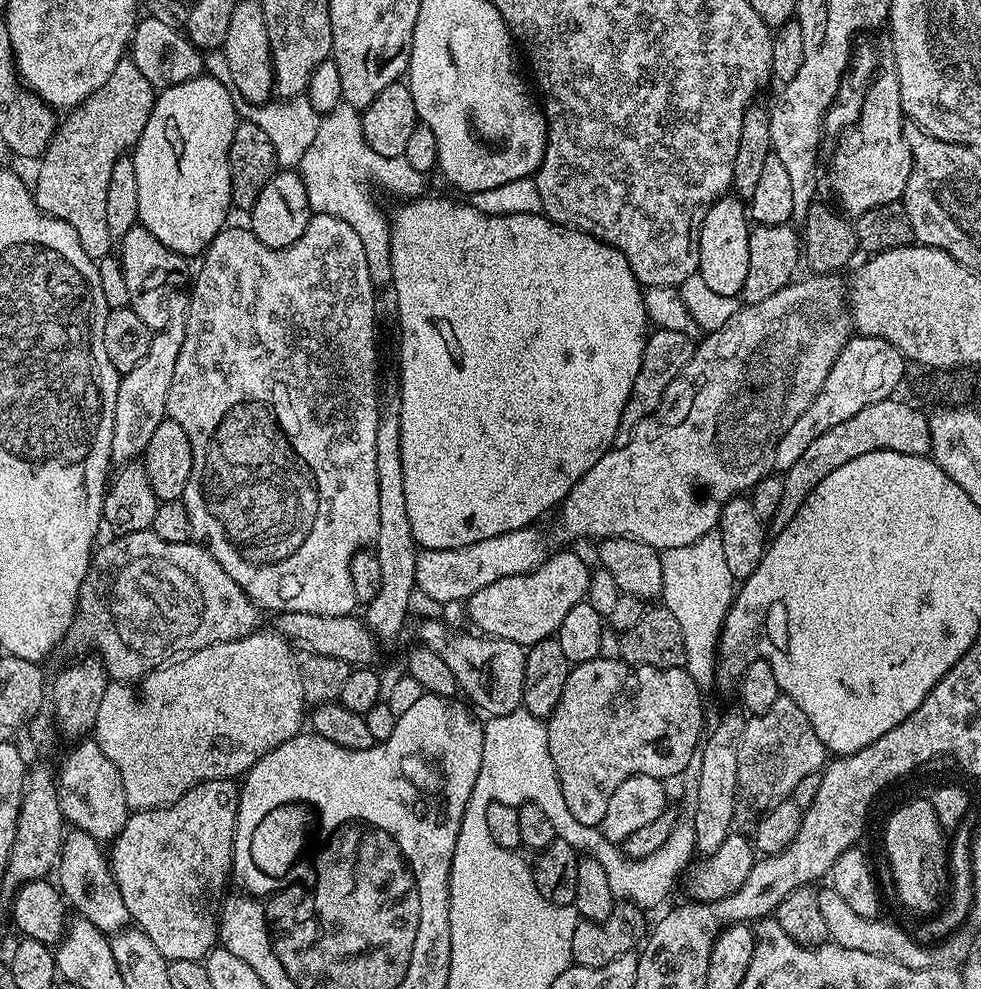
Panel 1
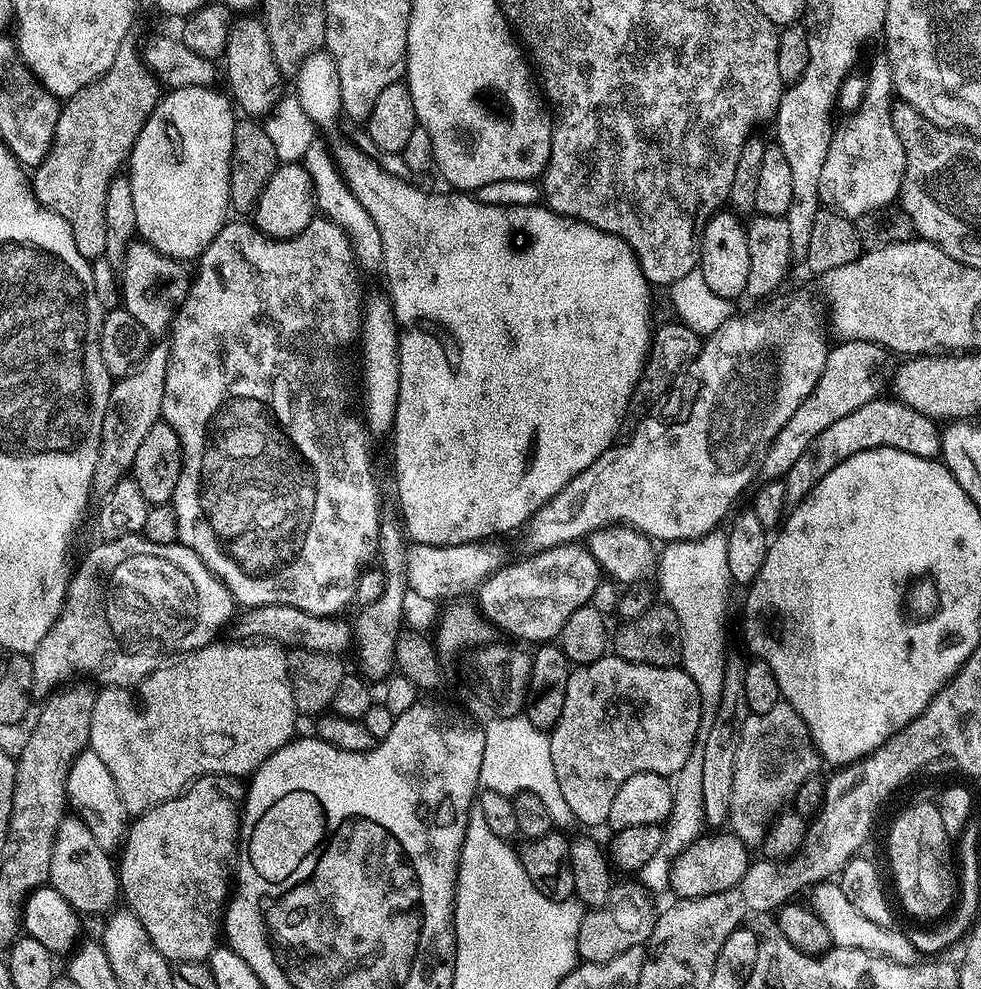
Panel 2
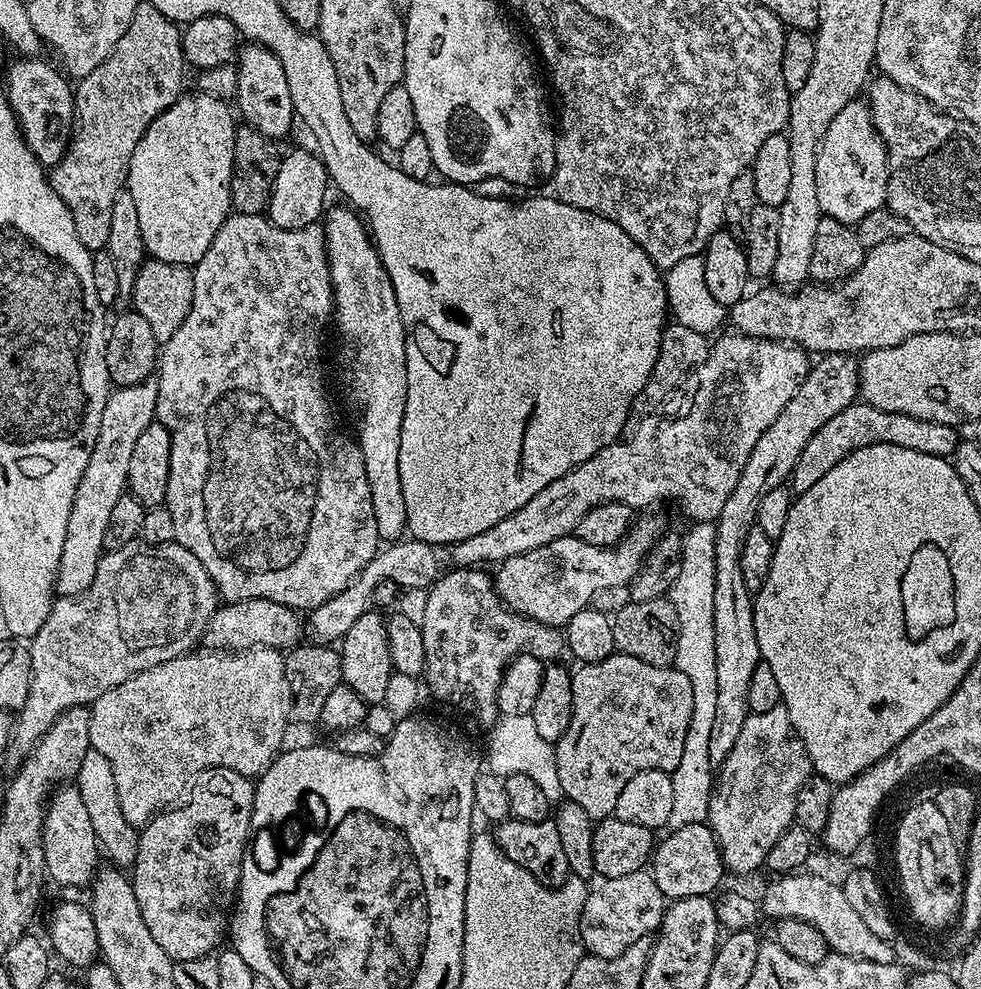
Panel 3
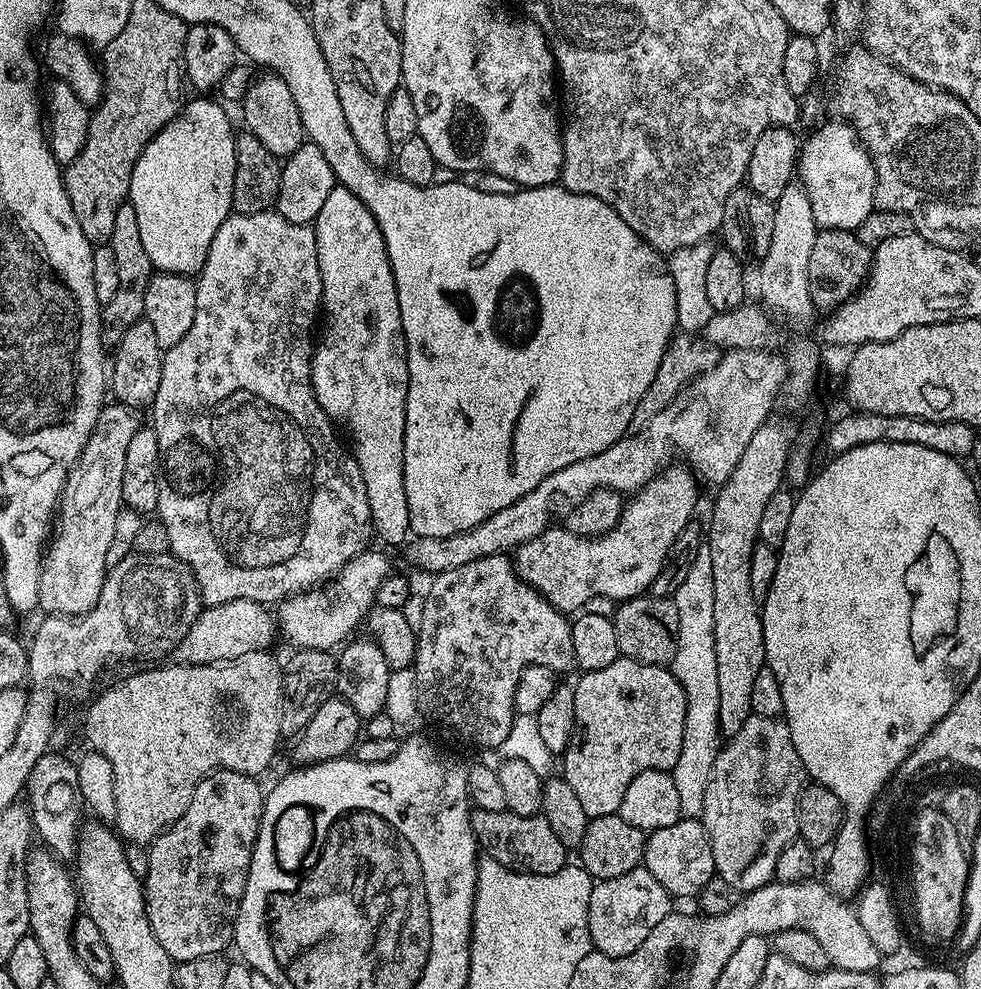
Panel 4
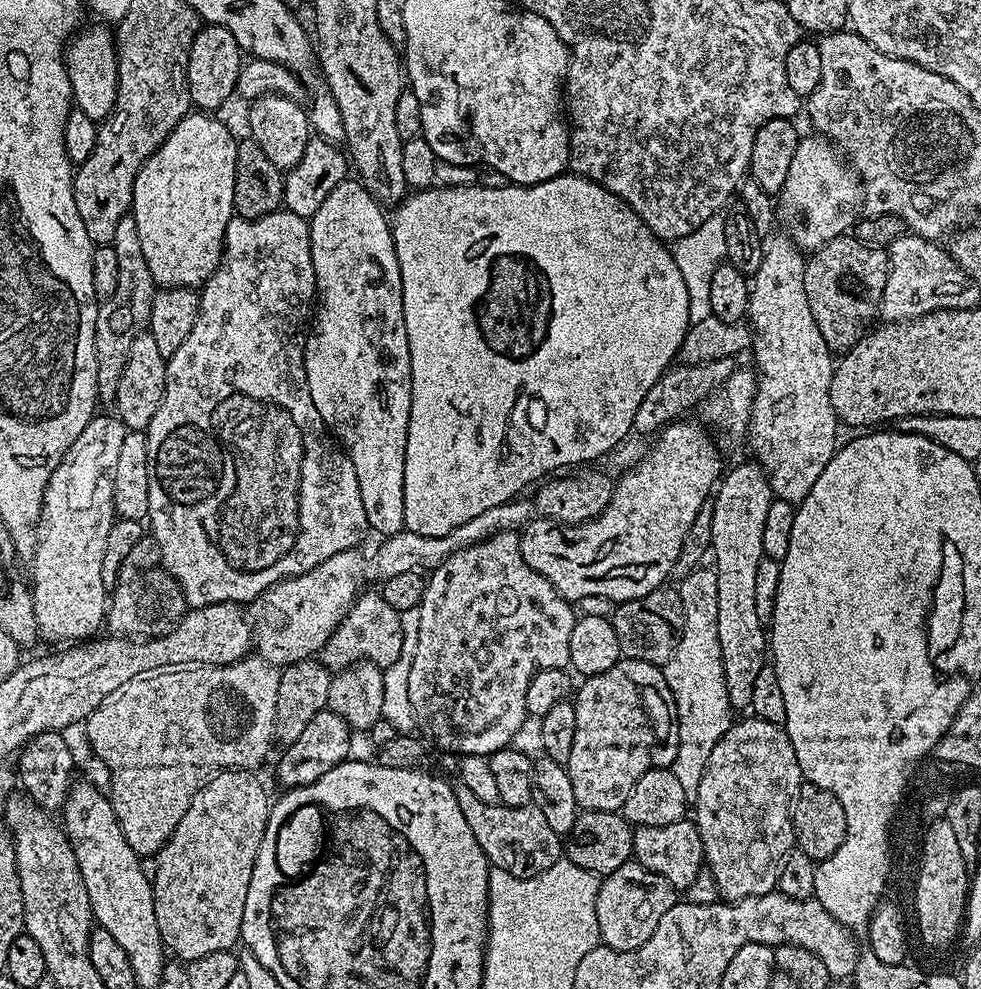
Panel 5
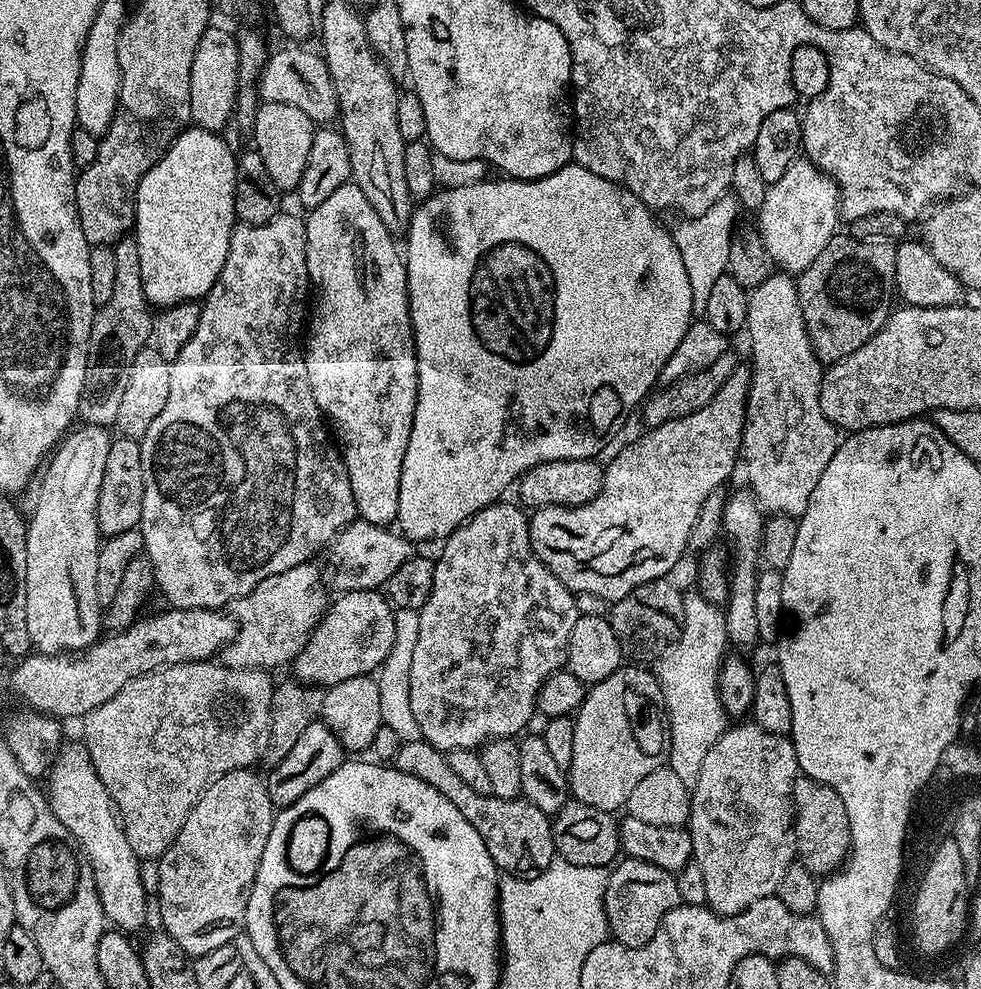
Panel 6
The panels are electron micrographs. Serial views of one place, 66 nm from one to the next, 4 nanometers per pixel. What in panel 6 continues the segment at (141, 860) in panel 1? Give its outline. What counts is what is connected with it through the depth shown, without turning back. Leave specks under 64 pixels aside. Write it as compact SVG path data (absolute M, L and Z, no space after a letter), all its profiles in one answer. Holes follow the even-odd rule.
M252 768L230 770L230 774L222 774L222 778L218 778L218 782L211 784L200 795L194 810L190 810L189 816L186 817L186 822L182 822L182 830L178 830L178 838L174 838L172 845L161 854L159 858L161 882L158 889L160 920L164 923L161 925L163 931L167 932L170 938L174 938L174 942L178 942L178 946L182 946L182 950L187 952L189 957L195 958L202 954L210 954L210 950L218 950L218 946L233 943L237 939L235 936L239 932L241 935L245 931L244 919L246 918L246 906L250 902L250 890L254 886L254 878L258 874L258 862L262 862L262 850L266 850L266 841L270 838L270 830L274 826L276 814L277 809L272 803L263 775L259 776Z

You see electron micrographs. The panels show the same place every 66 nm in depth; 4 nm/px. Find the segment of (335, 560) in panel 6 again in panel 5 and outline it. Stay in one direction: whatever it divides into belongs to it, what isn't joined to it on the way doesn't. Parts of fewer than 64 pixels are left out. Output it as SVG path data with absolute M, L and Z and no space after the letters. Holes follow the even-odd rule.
M517 498L506 501L502 506L494 506L494 510L486 510L486 514L478 514L478 518L470 518L470 522L462 522L462 526L458 526L445 536L423 536L405 530L381 539L379 541L381 544L377 546L372 560L370 556L371 579L373 576L377 582L383 582L394 578L394 574L406 574L407 572L430 574L438 566L442 566L442 562L450 558L450 554L482 542L487 536L493 536L496 532L516 530L527 525L533 512L533 505L529 501L527 504L524 498Z

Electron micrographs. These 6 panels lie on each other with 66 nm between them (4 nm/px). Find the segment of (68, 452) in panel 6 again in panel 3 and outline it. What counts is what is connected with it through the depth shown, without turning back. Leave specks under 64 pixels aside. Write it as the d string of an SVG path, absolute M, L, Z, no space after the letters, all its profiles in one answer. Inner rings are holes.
M149 378L134 386L116 388L109 391L106 410L102 410L102 426L98 430L98 442L94 442L94 450L90 454L90 462L86 462L86 470L78 482L78 490L74 494L74 502L70 510L70 518L66 522L66 542L62 542L62 558L56 571L55 591L60 596L77 596L82 594L94 582L94 570L98 570L98 562L106 549L106 526L110 523L110 510L114 510L118 498L126 494L128 475L130 474L130 457L134 446L141 436L142 430L156 420L156 403L158 402L158 386L155 379Z

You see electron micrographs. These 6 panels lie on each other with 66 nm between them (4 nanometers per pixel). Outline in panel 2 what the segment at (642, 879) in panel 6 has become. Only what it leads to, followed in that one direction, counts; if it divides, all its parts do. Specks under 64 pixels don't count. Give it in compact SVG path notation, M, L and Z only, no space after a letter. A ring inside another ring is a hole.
M617 883L608 894L608 900L600 908L585 911L578 926L578 946L575 955L586 964L610 962L610 958L618 958L630 946L644 944L652 934L656 924L657 909L652 909L653 897L647 888L639 883Z

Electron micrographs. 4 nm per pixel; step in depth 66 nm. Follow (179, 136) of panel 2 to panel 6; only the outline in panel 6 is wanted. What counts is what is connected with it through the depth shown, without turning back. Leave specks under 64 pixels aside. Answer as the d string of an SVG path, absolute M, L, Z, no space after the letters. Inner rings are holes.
M189 126L180 133L164 157L142 178L136 191L136 222L134 239L142 265L142 284L148 303L157 309L169 308L187 300L203 301L209 290L218 282L226 254L230 250L232 230L237 223L234 210L237 153L219 132Z

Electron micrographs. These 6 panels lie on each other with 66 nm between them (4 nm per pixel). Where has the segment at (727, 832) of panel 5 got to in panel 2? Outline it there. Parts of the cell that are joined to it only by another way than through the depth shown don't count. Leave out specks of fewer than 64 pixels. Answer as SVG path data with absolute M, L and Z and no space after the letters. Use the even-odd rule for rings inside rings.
M781 702L778 706L766 710L766 714L749 714L744 718L744 725L740 727L738 738L738 750L734 758L734 784L728 803L727 827L732 835L746 846L763 845L764 836L768 832L773 820L785 811L784 804L795 797L798 786L806 782L821 767L822 761L819 752L816 751L812 740L808 736L808 728L802 722L800 715L794 710L794 706Z

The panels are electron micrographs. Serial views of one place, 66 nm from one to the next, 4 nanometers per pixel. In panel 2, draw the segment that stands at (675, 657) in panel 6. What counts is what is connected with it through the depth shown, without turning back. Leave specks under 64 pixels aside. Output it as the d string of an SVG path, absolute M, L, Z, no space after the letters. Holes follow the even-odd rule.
M723 531L708 532L705 536L699 536L693 540L674 540L663 545L664 553L658 556L658 572L660 568L660 584L658 592L663 603L678 614L680 623L680 664L690 678L694 678L694 686L698 686L700 695L700 707L703 715L710 718L716 713L716 708L722 698L722 686L724 685L724 666L726 663L726 651L724 652L724 619L728 616L728 588L733 587L732 575L726 562L727 535ZM699 750L692 751L686 766L682 766L682 770L678 770L670 777L670 783L672 785L672 805L667 821L663 825L662 846L658 846L658 854L654 854L654 858L650 858L650 862L646 862L646 866L642 866L638 873L639 883L652 894L669 891L668 871L672 868L673 860L681 849L692 844L706 828L704 803L702 802L702 754Z

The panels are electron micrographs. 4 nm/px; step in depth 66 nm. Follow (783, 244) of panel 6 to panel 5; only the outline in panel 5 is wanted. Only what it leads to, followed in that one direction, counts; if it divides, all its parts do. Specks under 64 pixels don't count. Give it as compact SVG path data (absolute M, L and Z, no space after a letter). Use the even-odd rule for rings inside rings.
M801 135L782 193L785 206L804 215L804 225L794 232L797 245L804 250L821 248L834 237L845 235L855 225L862 208L862 185L856 173L825 137L811 135Z

